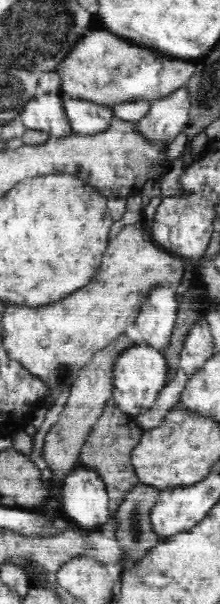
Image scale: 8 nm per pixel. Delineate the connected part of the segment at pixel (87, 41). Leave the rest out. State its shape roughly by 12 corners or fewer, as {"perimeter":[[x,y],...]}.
{"perimeter":[[88,31],[59,65],[62,94],[152,102],[199,65]]}

